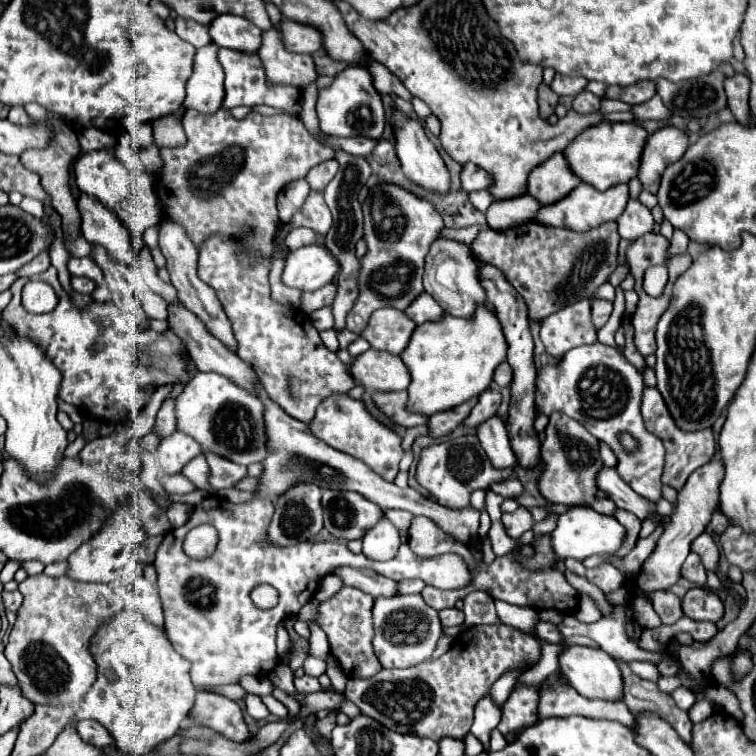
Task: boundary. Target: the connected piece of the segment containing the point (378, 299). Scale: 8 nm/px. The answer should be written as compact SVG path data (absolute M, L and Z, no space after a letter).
M378 183L370 189L364 211L364 239L368 253L362 259L360 273L360 297L354 309L348 313L348 329L360 335L376 309L394 307L404 311L422 291L424 257L428 255L430 243L444 227L440 213L428 199L422 199L408 189L394 183Z

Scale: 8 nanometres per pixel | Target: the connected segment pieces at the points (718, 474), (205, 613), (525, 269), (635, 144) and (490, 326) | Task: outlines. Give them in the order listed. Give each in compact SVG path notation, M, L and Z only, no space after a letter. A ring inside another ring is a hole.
M710 461L710 463L702 465L698 471L694 471L688 477L686 485L678 491L678 503L674 507L674 513L670 515L668 523L664 525L664 531L656 543L656 549L644 561L644 565L636 577L636 585L640 591L644 591L644 593L666 591L680 579L680 567L682 567L686 555L690 553L692 541L700 533L704 533L706 525L710 523L712 513L718 509L718 483L720 483L722 475L724 475L722 463Z
M210 495L196 503L188 523L164 535L156 551L154 567L166 619L166 637L172 647L192 663L190 677L196 687L238 683L242 675L268 675L278 659L278 621L298 613L316 593L318 581L338 565L370 567L394 581L422 579L426 585L438 589L464 589L472 583L472 573L460 555L446 553L434 559L422 559L414 555L406 543L402 543L398 555L386 563L372 563L362 553L354 555L346 545L336 541L302 541L300 545L282 549L266 547L264 537L272 511L274 507L266 503L266 499L234 505L218 495ZM202 523L220 527L220 541L212 557L194 561L182 551L182 541L192 527ZM262 583L278 591L278 607L258 609L252 603L250 591Z
M534 221L506 229L506 231L482 231L472 243L472 251L484 263L498 267L510 285L524 297L528 305L528 317L542 321L556 313L556 309L574 303L576 299L590 299L596 289L608 281L616 269L620 235L616 221L604 223L586 233L570 229L546 227Z
M602 121L584 129L566 149L564 155L570 163L570 169L586 183L592 183L596 189L606 191L614 185L628 183L638 175L640 157L646 145L646 129L638 123L610 123Z
M484 303L476 307L476 315L472 319L444 313L438 321L418 325L406 351L400 355L412 375L412 383L408 387L408 411L434 415L480 395L490 387L494 369L506 361L506 349L508 343L504 339L502 325Z

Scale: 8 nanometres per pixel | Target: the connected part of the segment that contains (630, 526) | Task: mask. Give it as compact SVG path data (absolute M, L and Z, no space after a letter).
M618 509L614 517L626 527L626 543L622 543L622 551L616 553L616 557L624 557L636 545L636 539L638 539L638 533L640 533L640 519L636 515L624 511L624 509Z

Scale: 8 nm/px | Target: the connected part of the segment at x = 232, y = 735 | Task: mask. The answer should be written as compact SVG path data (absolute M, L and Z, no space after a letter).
M200 691L196 695L196 705L194 705L190 717L198 719L198 723L202 723L202 725L212 727L214 731L220 731L224 737L228 737L232 741L254 739L254 733L248 729L238 703L224 695Z

